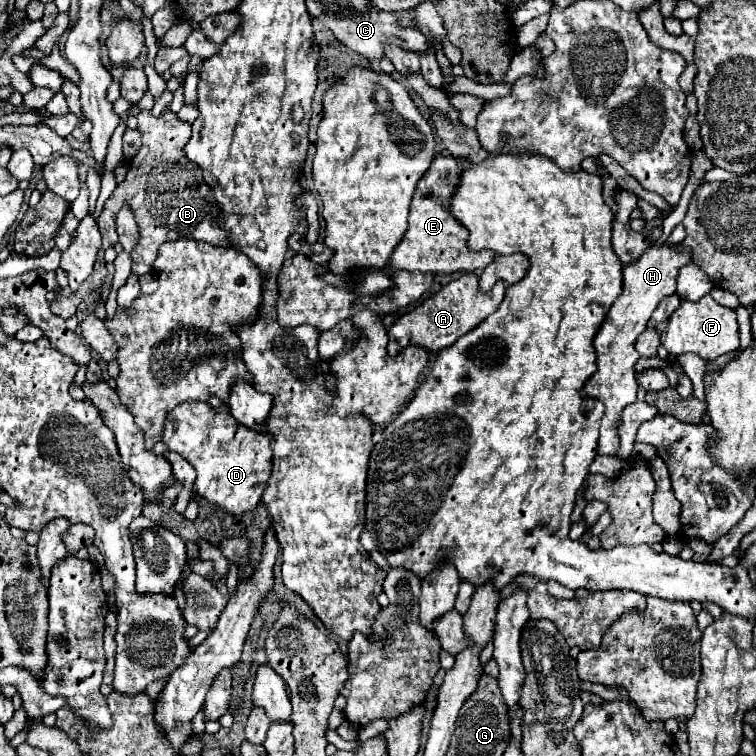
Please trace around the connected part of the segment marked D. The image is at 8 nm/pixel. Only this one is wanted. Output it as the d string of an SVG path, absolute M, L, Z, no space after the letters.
M182 403L168 413L162 441L196 469L194 493L238 517L258 505L270 479L270 437L264 431L254 431L236 423L226 409L220 415L222 417L218 417L208 403Z

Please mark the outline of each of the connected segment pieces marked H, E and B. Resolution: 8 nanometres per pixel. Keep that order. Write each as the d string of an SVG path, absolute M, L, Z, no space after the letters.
M664 243L664 245L648 247L648 251L644 251L644 255L636 263L624 267L624 291L610 307L608 317L604 319L594 339L594 347L598 355L598 371L588 379L588 383L580 391L584 399L598 399L606 407L600 423L598 455L618 455L620 439L616 425L620 421L622 411L636 401L636 393L638 393L636 361L640 359L640 355L636 355L634 349L636 337L646 329L658 303L664 297L676 293L676 277L680 267L684 267L686 263L690 263L688 251L678 251L678 245Z
M436 153L430 169L416 185L408 215L408 231L404 233L404 239L392 253L390 259L392 269L406 269L420 273L454 273L454 271L482 271L492 263L492 259L496 257L494 251L468 251L466 247L468 231L448 209L460 171L464 171L464 165L460 165L452 155Z
M142 111L138 115L138 131L142 133L142 147L134 159L128 161L128 175L124 183L116 187L108 203L104 205L98 227L102 233L102 247L98 261L94 263L94 273L88 281L80 285L78 291L74 291L68 299L62 299L60 305L52 303L52 313L68 319L76 311L78 299L92 293L96 287L100 287L100 281L107 276L106 263L102 253L116 243L116 225L114 217L122 203L128 203L130 209L136 213L138 223L138 243L134 247L134 263L146 263L152 265L156 259L156 251L164 239L180 239L180 237L192 237L196 241L208 241L208 243L220 243L222 247L230 245L228 235L224 229L216 225L216 199L212 199L212 189L204 183L200 175L200 167L194 167L194 163L188 163L184 159L184 145L190 139L190 125L178 121L174 113L164 113L158 119L152 117L150 111Z

